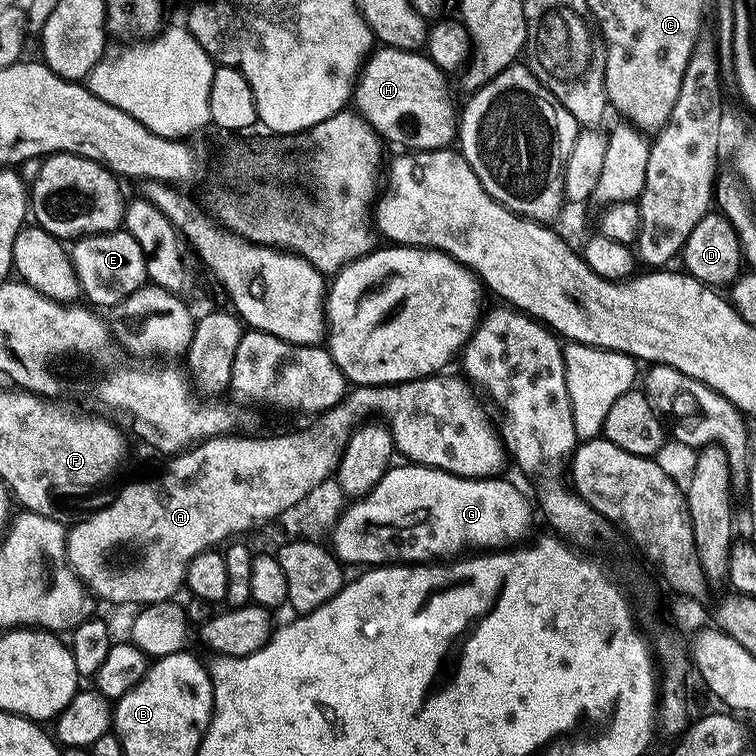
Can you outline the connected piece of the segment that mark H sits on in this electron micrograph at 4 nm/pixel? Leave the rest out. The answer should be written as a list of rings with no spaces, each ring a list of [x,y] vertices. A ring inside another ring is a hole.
[[[380,46],[375,49],[365,60],[363,68],[360,69],[360,75],[356,78],[356,87],[354,89],[354,108],[359,113],[359,116],[365,120],[371,127],[372,131],[380,135],[381,141],[392,144],[397,144],[397,149],[400,150],[415,150],[418,152],[433,152],[436,148],[447,148],[457,139],[458,136],[458,108],[452,105],[452,96],[448,93],[448,84],[445,73],[441,72],[439,66],[430,59],[427,55],[421,54],[419,51],[413,50],[407,52],[401,48],[389,48]]]

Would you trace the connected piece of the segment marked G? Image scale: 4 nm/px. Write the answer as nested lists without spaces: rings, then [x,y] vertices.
[[[397,463],[367,496],[353,499],[344,508],[330,533],[331,551],[337,560],[348,566],[387,566],[393,562],[436,562],[463,553],[464,547],[468,550],[507,549],[525,539],[523,536],[532,524],[532,508],[510,481],[500,479],[455,476],[440,468],[427,468],[425,464]]]

